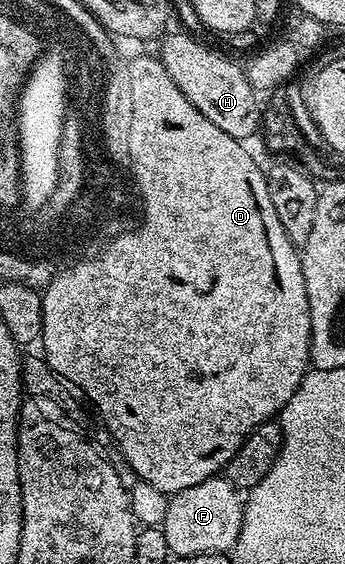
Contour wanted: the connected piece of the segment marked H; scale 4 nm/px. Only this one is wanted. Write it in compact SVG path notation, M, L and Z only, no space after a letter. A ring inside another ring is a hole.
M171 33L159 42L158 59L162 67L166 67L166 75L174 79L174 87L178 87L178 91L182 91L214 127L226 131L226 135L237 139L256 135L262 125L262 101L256 98L258 91L248 81L247 72L218 50L184 33Z

